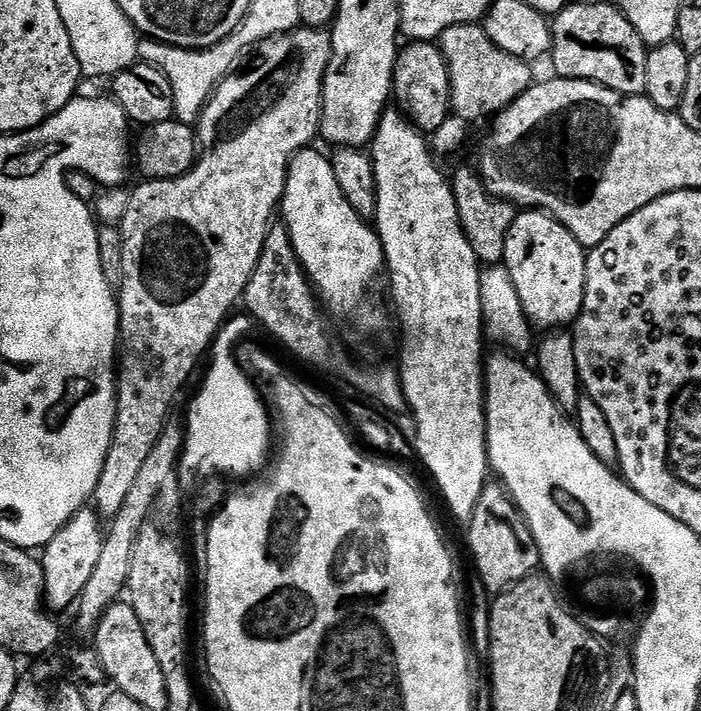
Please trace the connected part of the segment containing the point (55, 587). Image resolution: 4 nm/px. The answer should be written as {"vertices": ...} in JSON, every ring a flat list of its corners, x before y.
{"vertices":[[85,506,73,514,58,534,54,534,49,544,44,545,44,602,53,613,61,614,71,604,73,607,79,601,82,590,86,590,86,582,90,582,90,574,94,574,94,566,98,566,104,545,106,532,103,527,100,529,100,523,101,517,91,507]]}

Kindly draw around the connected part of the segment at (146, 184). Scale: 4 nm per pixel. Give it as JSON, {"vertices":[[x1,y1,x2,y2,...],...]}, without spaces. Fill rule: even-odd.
{"vertices":[[298,26,292,32,283,32,280,36,264,40,261,44,256,45,254,49,254,55,256,55,256,57,254,57,248,65,245,63,243,66,237,67,235,70,229,72,228,75,224,77,223,82,216,87,212,97,208,99,207,106,202,110,202,114,200,115,200,119,198,121,198,144,203,151,205,148,208,153,206,153,205,156,203,153,203,155,201,155,199,159,193,163,192,167,189,168,188,172,186,174,182,174,178,178,174,178,173,180,144,180,143,182,140,182,140,185,138,185,136,189,131,189,128,198,128,205,126,206,126,214,124,215,124,219,121,220,118,225,118,240,121,240,124,245,120,248,120,288,118,284,118,303,120,305,120,342,118,345,118,375,116,378,116,421,114,422,114,434,112,435,112,441,110,442,110,450,106,454,106,462,102,466,102,474,98,474,98,486,94,490,94,494,91,498,91,503,94,505,95,511,99,513,101,517,111,518,118,514,118,510,122,510,122,502,126,502,126,494,130,494,130,489,134,486,134,482,138,478,138,473,142,470,142,462,146,462,146,458,149,456,150,450,154,450,154,442,158,442,158,438,162,434,164,425,168,423,170,417,173,415,172,403,175,402,176,395,183,390,184,383,191,378,192,371,196,368,196,363,198,363,203,356,205,359,206,353,213,347,214,341,220,329,224,327,226,321,229,319,230,313,228,313,228,311,230,311,235,304,239,305,241,303,246,286,254,274,254,266,258,266,258,258,262,254,262,246,268,237,268,230,274,223,274,217,272,217,272,215,274,215,275,212,277,215,278,205,284,198,284,187,286,186,286,178,288,177,288,161,291,157,295,156,297,152,309,147,309,145,313,143,312,139,317,139,317,137,320,136,322,86,324,85,324,75,326,74,326,66,330,60,331,53,332,33,331,31,323,28,306,28]]}

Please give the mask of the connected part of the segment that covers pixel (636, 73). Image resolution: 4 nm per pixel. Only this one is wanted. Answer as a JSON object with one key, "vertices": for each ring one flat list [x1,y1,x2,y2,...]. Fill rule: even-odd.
{"vertices":[[569,2,562,11,556,13,551,21,552,51,550,61,556,67,557,77,566,79,589,80,594,84,601,84,619,92,622,96,643,96,647,90,646,60,649,54,649,45,642,42,638,30,630,26,630,22,610,2,604,4,576,4]]}

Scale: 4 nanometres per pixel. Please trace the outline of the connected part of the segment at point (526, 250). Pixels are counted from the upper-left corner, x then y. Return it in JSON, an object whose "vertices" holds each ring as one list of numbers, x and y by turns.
{"vertices":[[524,210,514,218,510,230,506,234,506,250,503,266,510,274,514,286,518,290,518,298,522,302,522,310,528,321,537,329,560,330,565,326,575,325,580,317,586,286,586,250,576,241,574,234,547,212]]}

